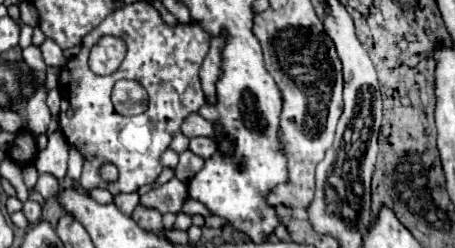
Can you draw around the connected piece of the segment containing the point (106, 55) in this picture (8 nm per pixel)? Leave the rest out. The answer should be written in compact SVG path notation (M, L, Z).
M102 36L90 52L90 70L94 74L112 74L120 68L120 62L124 60L124 54L128 48L124 46L124 40L116 36Z

